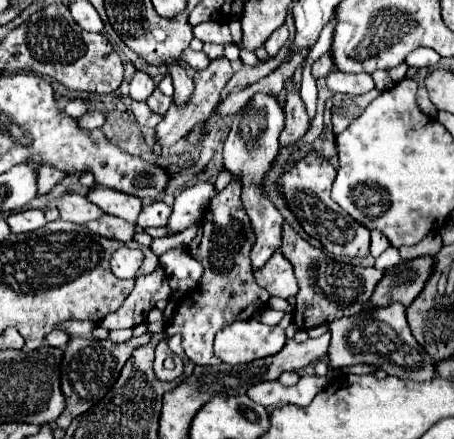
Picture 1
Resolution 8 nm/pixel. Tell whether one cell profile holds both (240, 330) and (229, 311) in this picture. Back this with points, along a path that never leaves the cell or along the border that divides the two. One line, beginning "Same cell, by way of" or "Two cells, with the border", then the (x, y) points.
Two cells, with the border (221, 363), (221, 360), (213, 351), (215, 335), (222, 328), (234, 323), (236, 320), (253, 319)

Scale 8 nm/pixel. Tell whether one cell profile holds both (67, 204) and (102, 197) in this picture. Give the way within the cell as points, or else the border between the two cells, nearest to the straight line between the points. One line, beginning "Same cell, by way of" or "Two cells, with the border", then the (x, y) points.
Two cells, with the border (87, 196), (94, 204), (96, 204), (96, 206), (98, 206), (98, 208), (100, 208), (100, 210), (102, 210), (103, 213)

